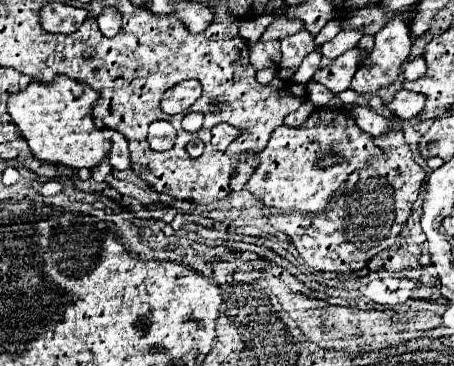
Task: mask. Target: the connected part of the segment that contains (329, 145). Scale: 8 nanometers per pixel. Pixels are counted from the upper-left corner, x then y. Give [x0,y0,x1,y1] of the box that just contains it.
[245,110,383,214]

